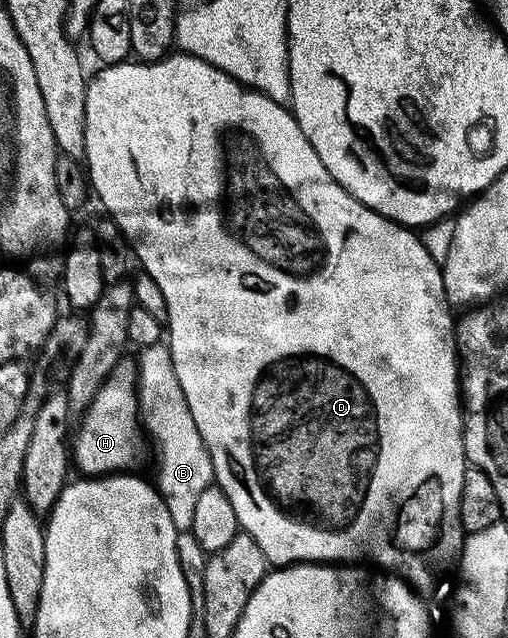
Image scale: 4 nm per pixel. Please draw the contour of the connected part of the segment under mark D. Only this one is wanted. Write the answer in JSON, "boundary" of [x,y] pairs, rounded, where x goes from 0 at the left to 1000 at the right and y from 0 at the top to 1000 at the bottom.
{"boundary":[[[337,83],[337,85],[331,85],[331,88],[329,88],[329,91],[325,91],[325,92],[313,92],[313,94],[311,94],[311,96],[309,96],[309,97],[305,97],[305,99],[285,99],[285,97],[280,97],[280,96],[244,96],[244,97],[240,97],[240,99],[222,99],[222,100],[217,100],[217,102],[211,102],[211,103],[205,103],[205,105],[203,105],[203,107],[201,107],[201,110],[203,110],[203,113],[199,113],[199,114],[197,114],[197,118],[187,118],[187,119],[185,119],[185,118],[183,118],[183,116],[181,116],[181,118],[179,118],[179,119],[177,119],[177,124],[175,124],[175,129],[173,129],[173,132],[171,132],[171,150],[169,150],[169,152],[167,152],[167,234],[165,234],[165,235],[163,235],[163,240],[165,240],[165,245],[167,245],[167,266],[169,266],[169,270],[171,270],[171,273],[173,273],[173,276],[175,276],[175,293],[177,293],[177,298],[179,298],[179,299],[181,299],[181,301],[185,301],[185,304],[187,304],[187,299],[189,299],[189,303],[191,303],[191,304],[195,304],[195,312],[197,312],[197,315],[199,315],[199,317],[203,317],[203,324],[205,324],[205,328],[207,328],[207,329],[211,329],[211,331],[205,331],[205,332],[209,332],[209,335],[211,335],[211,337],[213,337],[213,339],[215,339],[215,340],[217,340],[217,342],[219,342],[219,343],[220,343],[220,345],[222,345],[222,346],[224,346],[224,348],[226,348],[226,351],[230,351],[230,353],[232,353],[232,356],[234,356],[234,364],[236,364],[236,365],[238,365],[238,367],[242,367],[242,373],[244,373],[244,376],[248,376],[248,379],[250,379],[250,381],[252,381],[252,382],[254,382],[254,387],[256,387],[256,392],[258,392],[258,393],[260,393],[260,395],[262,395],[262,400],[264,400],[264,404],[266,404],[266,406],[268,406],[268,408],[270,408],[270,412],[272,412],[272,417],[274,417],[274,412],[276,412],[276,415],[278,415],[278,417],[281,417],[281,418],[276,418],[276,420],[280,420],[280,423],[281,423],[281,425],[283,425],[283,426],[285,426],[285,429],[287,429],[287,431],[291,431],[291,433],[293,433],[293,434],[301,434],[301,440],[309,440],[309,447],[311,447],[311,448],[315,448],[315,451],[317,451],[317,459],[325,459],[325,478],[327,478],[327,480],[329,480],[329,497],[327,497],[327,502],[325,502],[325,519],[327,519],[327,524],[329,524],[329,525],[331,525],[331,527],[333,527],[333,542],[335,542],[335,545],[337,545],[337,558],[339,558],[339,560],[341,560],[341,578],[343,578],[343,580],[344,580],[344,583],[346,583],[346,585],[348,585],[348,597],[356,597],[356,616],[364,616],[364,629],[366,629],[366,630],[368,630],[368,633],[370,633],[370,635],[372,635],[372,647],[380,647],[380,666],[388,666],[388,679],[396,679],[396,691],[404,691],[404,704],[411,704],[411,716],[413,716],[413,718],[415,718],[415,721],[417,721],[417,723],[419,723],[419,735],[421,735],[421,737],[423,737],[423,757],[425,757],[425,759],[427,759],[427,760],[429,760],[429,763],[431,763],[431,765],[435,765],[435,766],[437,766],[437,768],[439,768],[439,771],[441,771],[441,773],[443,773],[443,779],[451,779],[451,785],[453,785],[453,787],[455,787],[455,790],[457,790],[457,792],[459,792],[459,799],[463,799],[463,803],[467,803],[467,817],[469,817],[469,818],[470,818],[470,824],[472,824],[472,828],[474,828],[474,831],[476,831],[476,832],[480,832],[480,834],[482,834],[482,835],[490,835],[490,842],[498,842],[498,843],[500,843],[500,845],[502,845],[502,846],[504,846],[504,848],[506,848],[506,854],[514,854],[514,867],[522,867],[522,873],[524,873],[524,875],[526,875],[526,879],[528,879],[528,884],[533,884],[533,886],[547,886],[547,887],[549,887],[549,889],[571,889],[571,887],[573,887],[573,884],[575,884],[575,882],[650,882],[650,884],[654,884],[654,886],[691,886],[691,884],[697,884],[697,882],[699,882],[699,881],[701,881],[701,879],[715,879],[715,875],[719,875],[719,873],[720,873],[720,870],[724,870],[724,873],[726,873],[726,875],[730,875],[730,876],[732,876],[732,879],[734,879],[734,881],[738,881],[738,882],[740,882],[740,884],[738,884],[738,882],[732,882],[732,884],[736,884],[736,887],[738,887],[738,889],[740,889],[740,890],[746,890],[746,892],[752,892],[752,893],[754,893],[754,895],[756,895],[756,897],[762,897],[762,898],[776,898],[776,900],[780,900],[780,901],[783,901],[783,903],[785,903],[785,906],[789,906],[789,908],[795,908],[795,909],[797,909],[797,912],[801,912],[801,914],[807,914],[807,915],[809,915],[809,918],[811,918],[811,920],[815,920],[815,922],[817,922],[817,925],[819,925],[819,928],[825,928],[825,929],[835,929],[835,928],[833,928],[833,926],[841,926],[841,925],[844,925],[844,923],[846,923],[846,920],[848,920],[848,918],[852,918],[852,917],[854,917],[854,914],[856,914],[856,912],[860,912],[860,911],[862,911],[862,908],[864,908],[864,900],[868,900],[868,898],[870,898],[870,895],[872,895],[872,893],[876,893],[876,892],[878,892],[878,889],[880,889],[880,887],[884,887],[884,886],[886,886],[886,882],[888,882],[888,887],[890,887],[890,884],[894,884],[894,882],[896,882],[896,881],[898,881],[898,878],[902,878],[902,873],[904,873],[904,865],[906,865],[906,864],[909,864],[909,861],[911,861],[911,846],[913,846],[913,843],[915,843],[915,834],[913,834],[913,829],[911,829],[911,824],[909,824],[909,823],[907,823],[907,810],[906,810],[906,809],[904,809],[904,793],[906,793],[906,792],[907,792],[907,754],[909,754],[909,752],[911,752],[911,749],[913,749],[913,748],[915,748],[915,741],[917,741],[917,740],[919,740],[919,735],[921,735],[921,730],[923,730],[923,727],[921,727],[921,724],[919,724],[919,713],[917,713],[917,712],[915,712],[915,710],[913,710],[913,708],[911,708],[911,639],[909,639],[909,636],[907,636],[907,596],[906,596],[906,591],[904,591],[904,558],[902,558],[902,555],[900,555],[900,545],[898,545],[898,542],[896,542],[896,508],[898,508],[898,502],[896,502],[896,500],[894,500],[894,498],[892,498],[892,494],[890,494],[890,500],[888,500],[888,487],[892,487],[892,481],[890,481],[890,476],[886,476],[886,475],[882,475],[882,473],[880,473],[880,455],[878,455],[878,453],[874,453],[874,451],[872,451],[872,426],[870,426],[870,423],[868,423],[868,418],[866,418],[866,414],[862,414],[862,412],[858,412],[858,411],[856,411],[856,406],[854,406],[854,404],[852,404],[852,403],[844,403],[844,397],[843,397],[843,395],[841,395],[841,387],[839,387],[839,384],[837,384],[837,382],[833,382],[833,376],[831,376],[831,373],[827,373],[827,370],[825,370],[825,368],[823,368],[823,367],[819,367],[819,364],[817,364],[817,362],[815,362],[815,361],[811,361],[811,357],[807,357],[807,356],[793,356],[793,354],[789,354],[789,351],[785,351],[785,350],[776,350],[776,346],[774,346],[774,345],[770,345],[770,343],[760,343],[760,342],[758,342],[758,340],[756,340],[756,339],[754,339],[754,337],[744,337],[744,335],[742,335],[742,334],[740,334],[740,332],[738,332],[738,331],[730,331],[730,329],[726,329],[726,328],[724,328],[724,324],[722,324],[722,323],[720,323],[720,321],[717,321],[717,318],[713,318],[713,317],[711,317],[711,315],[703,315],[703,313],[701,313],[701,312],[697,312],[697,310],[695,310],[695,307],[691,307],[691,306],[689,306],[689,303],[685,303],[685,301],[683,301],[683,299],[681,299],[681,298],[679,298],[679,295],[675,295],[675,292],[673,292],[673,290],[671,290],[671,288],[667,288],[667,285],[665,285],[665,284],[663,284],[663,282],[659,282],[659,281],[657,281],[657,277],[656,277],[656,276],[652,276],[652,273],[650,273],[650,271],[648,271],[648,265],[640,265],[640,259],[638,259],[638,257],[636,257],[636,254],[634,254],[634,252],[632,252],[632,246],[624,246],[624,240],[622,240],[622,238],[620,238],[620,235],[618,235],[618,234],[616,234],[616,227],[608,227],[608,221],[606,221],[606,219],[604,219],[604,216],[602,216],[602,215],[600,215],[600,208],[598,208],[598,207],[596,207],[596,204],[594,204],[594,202],[593,202],[593,201],[591,201],[591,199],[589,199],[589,193],[587,193],[587,190],[583,190],[583,187],[581,187],[581,182],[579,182],[579,179],[575,179],[575,176],[573,176],[573,174],[571,174],[571,172],[567,172],[567,169],[565,169],[565,168],[563,168],[563,166],[559,166],[559,163],[555,163],[555,161],[547,161],[547,160],[545,160],[545,158],[537,158],[537,157],[535,157],[535,155],[533,155],[533,154],[530,154],[530,150],[526,150],[526,149],[518,149],[518,147],[514,147],[514,144],[512,144],[512,143],[502,143],[502,141],[498,141],[498,139],[496,139],[496,138],[494,138],[494,136],[482,136],[482,135],[478,135],[478,132],[474,132],[474,130],[470,130],[470,129],[467,129],[467,127],[465,127],[465,124],[461,124],[461,122],[459,122],[459,121],[451,121],[451,119],[449,119],[449,118],[445,118],[445,116],[443,116],[443,113],[441,113],[441,111],[437,111],[437,110],[435,110],[435,108],[427,108],[427,107],[425,107],[425,105],[421,105],[421,103],[419,103],[419,102],[411,102],[411,100],[409,100],[409,99],[406,99],[406,96],[402,96],[402,94],[400,94],[400,92],[390,92],[390,89],[388,89],[388,88],[384,88],[384,86],[370,86],[370,85],[366,85],[366,83]]]}

